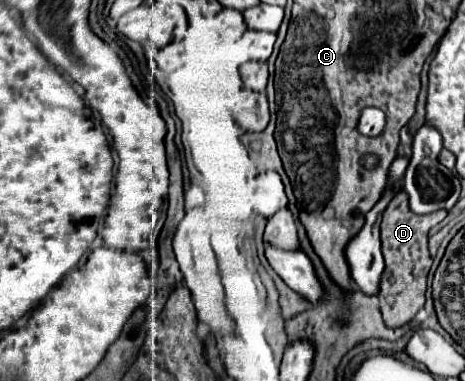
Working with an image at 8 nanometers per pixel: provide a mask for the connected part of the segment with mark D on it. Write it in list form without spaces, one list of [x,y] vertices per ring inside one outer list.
[[[396,192],[390,200],[388,208],[384,210],[382,224],[380,224],[380,240],[382,240],[382,254],[386,260],[386,268],[380,282],[380,310],[388,328],[400,328],[408,324],[420,308],[424,308],[424,294],[426,294],[426,276],[432,266],[432,258],[428,254],[428,232],[434,224],[444,220],[446,212],[434,212],[430,216],[418,216],[408,208],[406,192]]]

